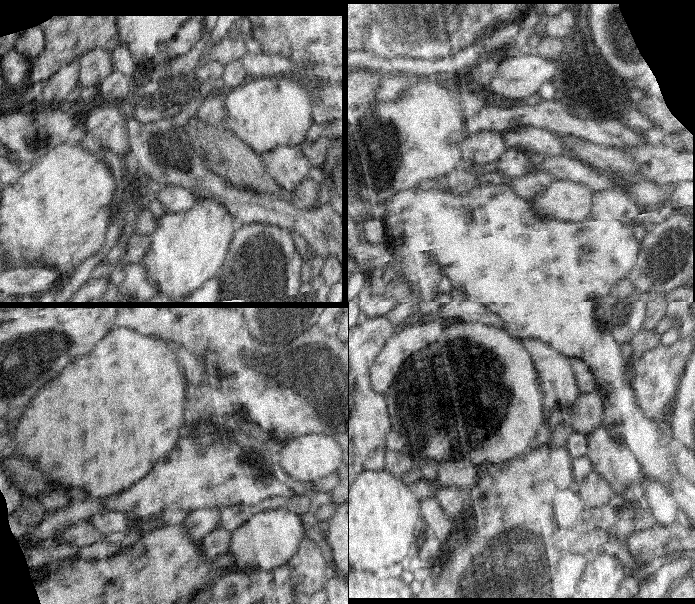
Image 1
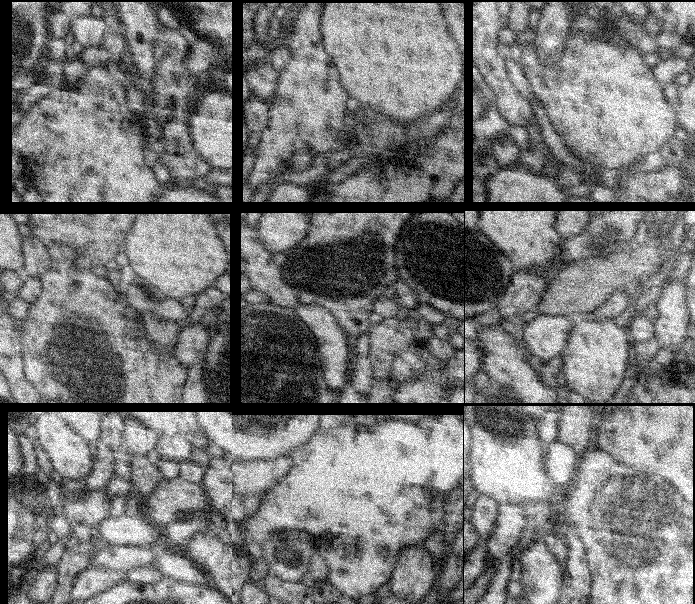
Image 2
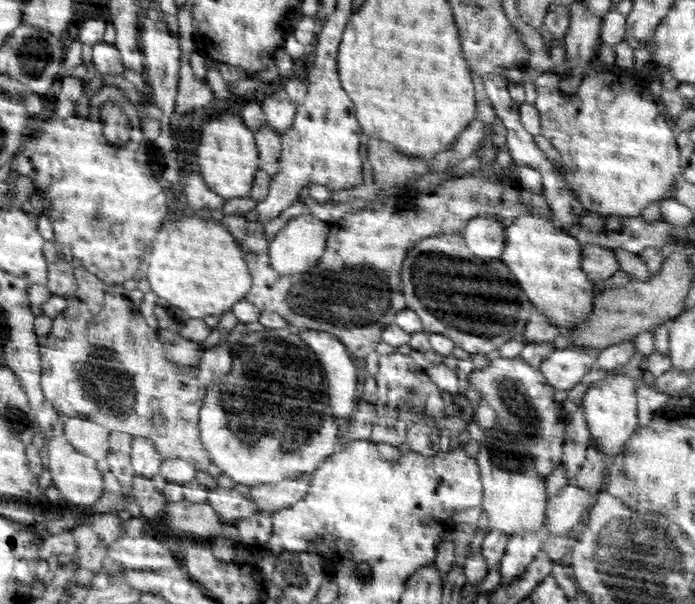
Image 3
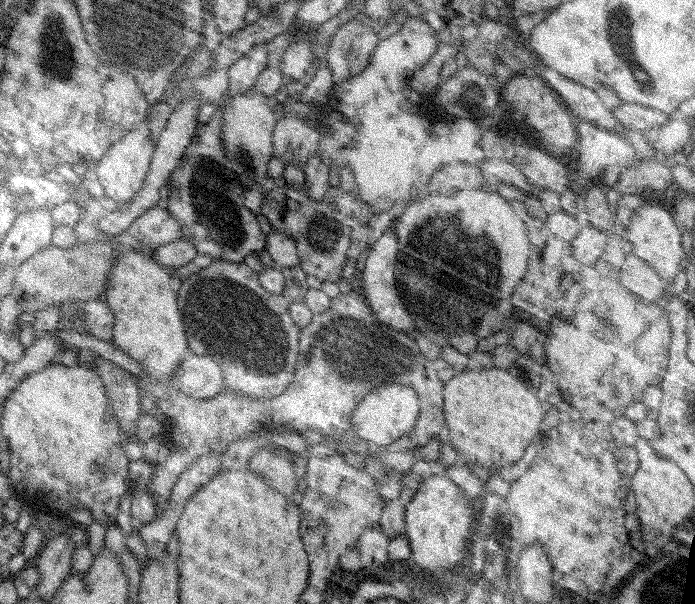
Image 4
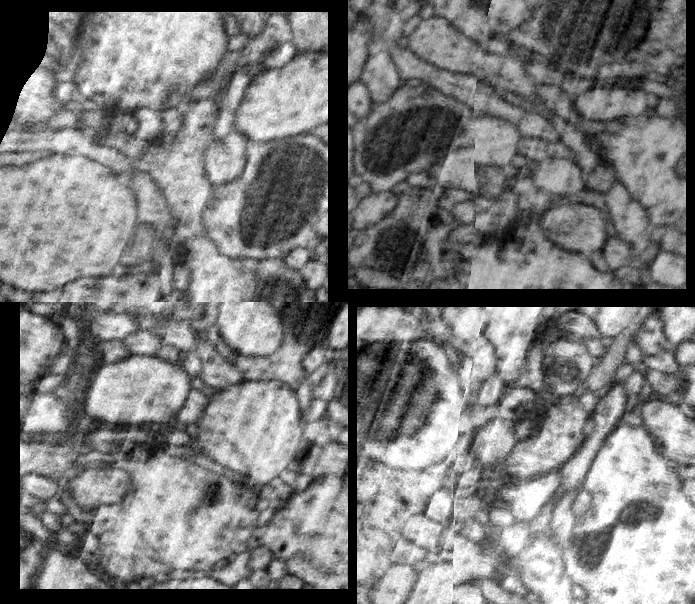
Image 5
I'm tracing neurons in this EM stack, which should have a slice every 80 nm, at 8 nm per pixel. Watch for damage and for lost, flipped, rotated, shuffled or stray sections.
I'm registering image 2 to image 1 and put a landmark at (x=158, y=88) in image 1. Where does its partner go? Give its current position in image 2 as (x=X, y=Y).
(x=672, y=250)

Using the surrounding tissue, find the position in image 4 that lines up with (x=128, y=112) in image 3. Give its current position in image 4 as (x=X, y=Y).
(x=521, y=583)

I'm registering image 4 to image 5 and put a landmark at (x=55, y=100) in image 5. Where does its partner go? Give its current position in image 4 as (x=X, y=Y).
(x=120, y=543)

